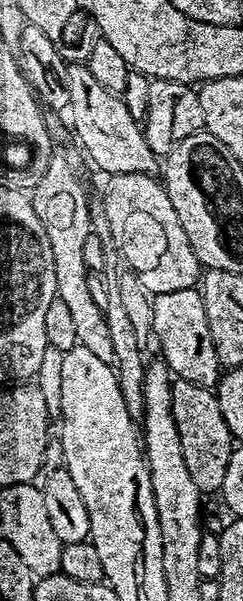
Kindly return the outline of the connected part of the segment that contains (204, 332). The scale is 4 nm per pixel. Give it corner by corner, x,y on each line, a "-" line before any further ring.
186,288
162,293
157,300
157,328
163,331
161,343
179,380
208,386
224,383
225,369
215,349
205,302
198,291

